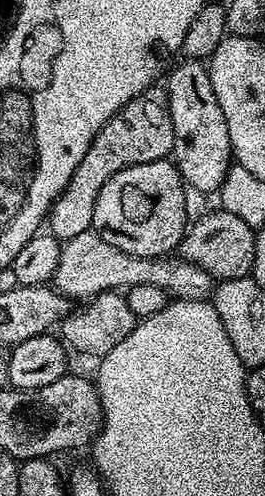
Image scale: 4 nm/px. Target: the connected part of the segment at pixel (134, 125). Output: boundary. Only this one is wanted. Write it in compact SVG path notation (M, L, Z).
M154 83L144 89L131 103L127 103L95 135L83 163L75 167L75 173L67 183L65 190L53 201L47 218L48 232L64 243L75 239L75 235L90 232L95 215L95 199L99 191L119 171L143 163L166 160L173 152L173 131L171 107L166 90Z

